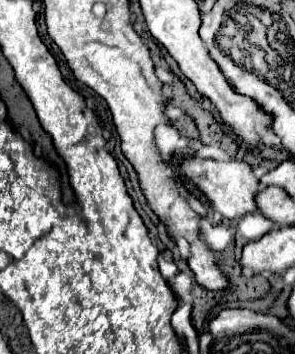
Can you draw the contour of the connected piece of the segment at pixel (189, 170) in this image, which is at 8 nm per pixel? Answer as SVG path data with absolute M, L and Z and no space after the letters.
M184 159L180 163L180 171L188 181L192 181L212 203L212 207L222 213L226 219L240 219L248 213L256 213L258 205L254 201L256 193L260 191L260 181L254 177L252 169L244 161L210 161L210 159Z

